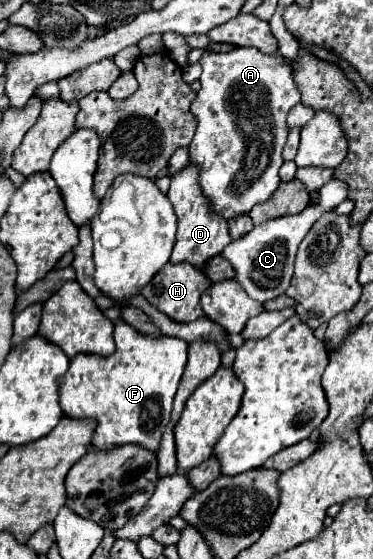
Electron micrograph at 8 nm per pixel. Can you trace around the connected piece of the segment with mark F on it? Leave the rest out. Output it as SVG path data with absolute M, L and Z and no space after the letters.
M124 319L114 323L114 341L116 351L108 357L78 353L70 359L70 367L58 383L60 407L68 417L98 421L92 439L98 449L138 443L158 451L162 431L170 421L172 399L188 361L188 343L168 335L144 335Z

